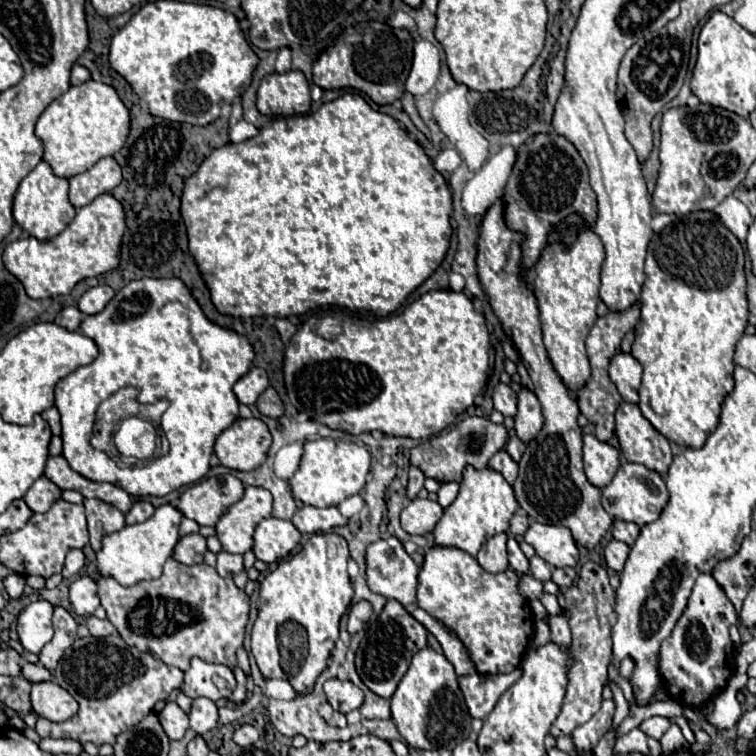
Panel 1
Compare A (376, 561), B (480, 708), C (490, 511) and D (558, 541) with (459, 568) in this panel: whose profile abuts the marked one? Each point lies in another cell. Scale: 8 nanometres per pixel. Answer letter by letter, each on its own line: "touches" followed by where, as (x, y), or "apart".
A: touches (417, 584)
B: touches (496, 673)
C: touches (454, 546)
D: apart

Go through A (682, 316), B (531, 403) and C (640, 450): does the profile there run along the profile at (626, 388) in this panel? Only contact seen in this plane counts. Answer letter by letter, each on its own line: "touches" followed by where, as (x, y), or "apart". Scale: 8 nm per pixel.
A: touches (641, 376)
B: apart
C: touches (629, 402)

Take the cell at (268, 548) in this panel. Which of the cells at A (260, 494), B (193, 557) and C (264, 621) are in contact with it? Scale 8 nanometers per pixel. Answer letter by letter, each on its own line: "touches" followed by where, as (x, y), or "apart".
A: touches (254, 529)
B: apart
C: touches (286, 557)

